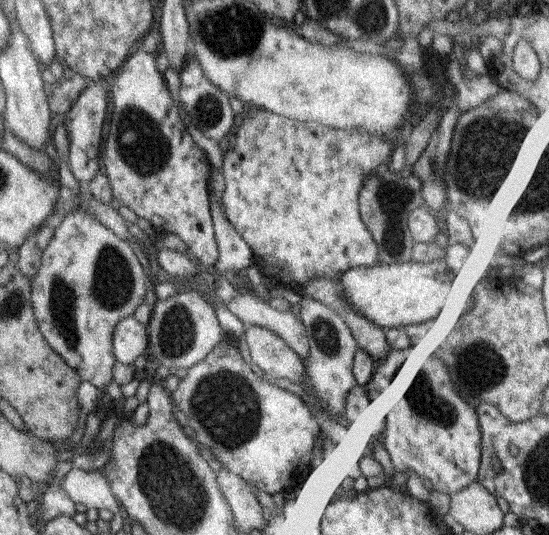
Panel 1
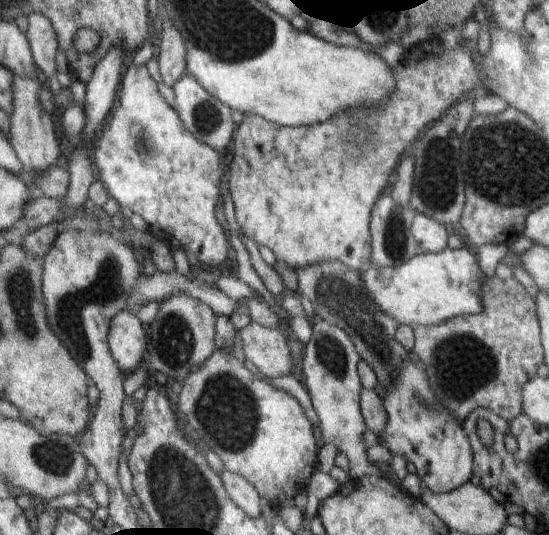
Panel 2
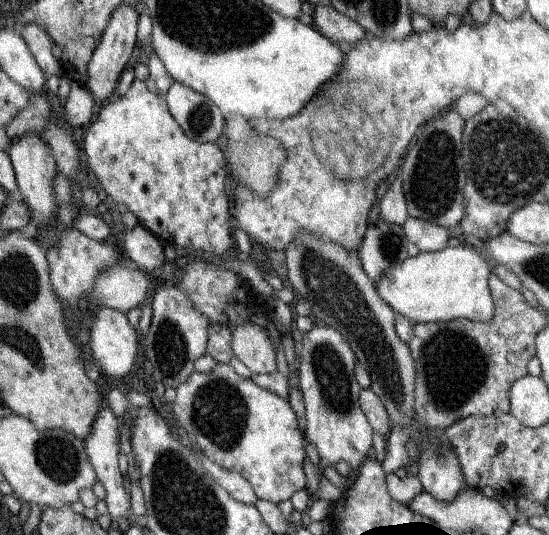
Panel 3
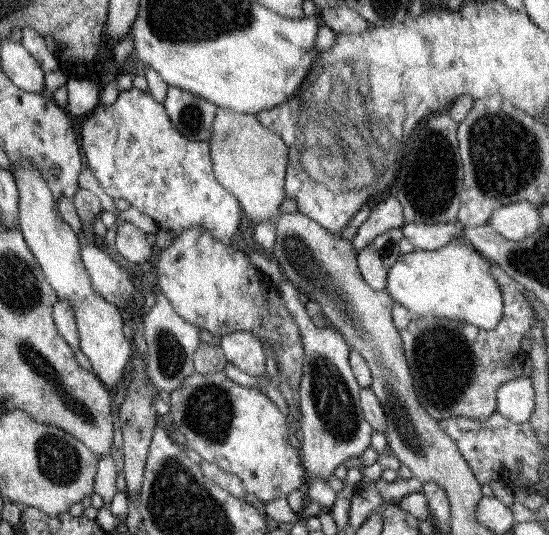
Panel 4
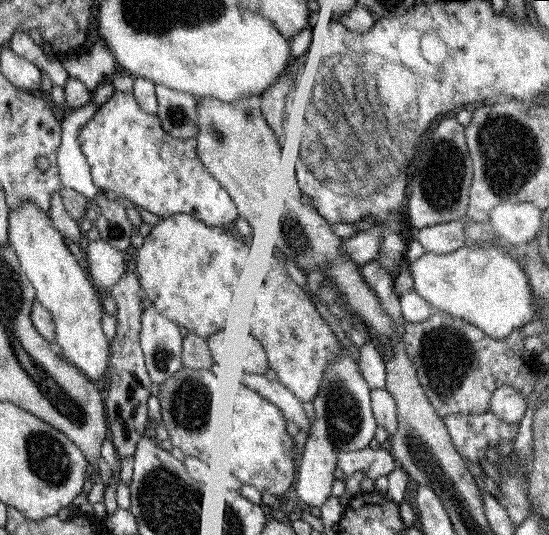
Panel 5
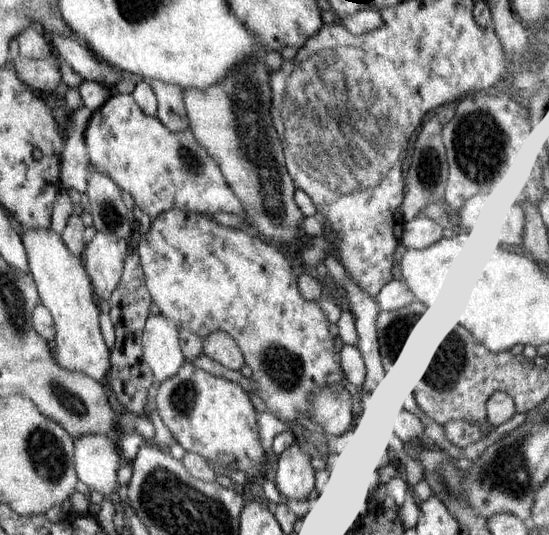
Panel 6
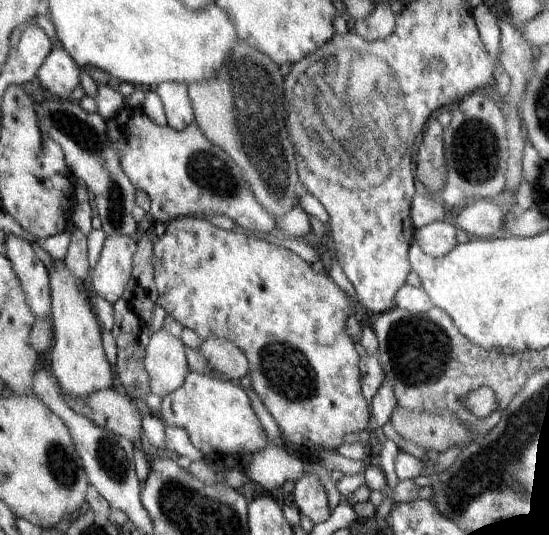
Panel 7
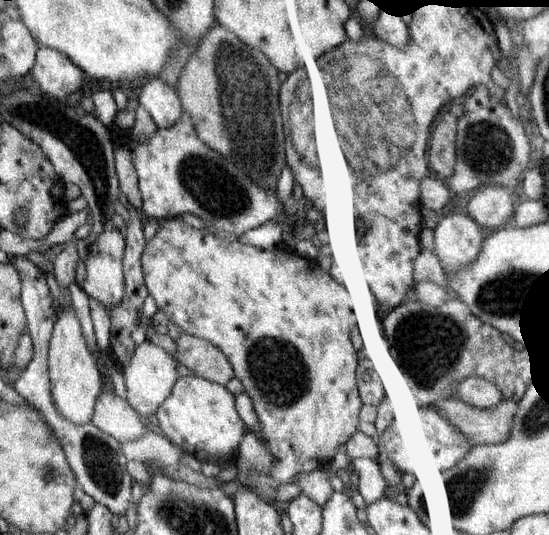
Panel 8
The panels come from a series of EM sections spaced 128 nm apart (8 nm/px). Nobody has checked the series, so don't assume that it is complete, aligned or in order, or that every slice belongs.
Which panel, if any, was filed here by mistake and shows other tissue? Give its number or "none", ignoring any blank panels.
none

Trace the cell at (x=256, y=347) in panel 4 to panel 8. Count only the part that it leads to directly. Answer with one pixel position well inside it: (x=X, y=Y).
(x=206, y=361)

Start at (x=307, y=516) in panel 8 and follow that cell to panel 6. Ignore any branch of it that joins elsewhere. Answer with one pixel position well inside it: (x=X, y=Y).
(x=295, y=480)

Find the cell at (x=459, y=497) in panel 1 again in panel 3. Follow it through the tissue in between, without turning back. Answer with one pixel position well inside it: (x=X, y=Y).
(x=471, y=512)

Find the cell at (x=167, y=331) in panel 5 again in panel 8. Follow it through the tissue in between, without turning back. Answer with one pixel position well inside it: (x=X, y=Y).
(x=152, y=374)

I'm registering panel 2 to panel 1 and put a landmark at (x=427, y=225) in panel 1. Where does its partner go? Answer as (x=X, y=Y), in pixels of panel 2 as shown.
(x=434, y=230)

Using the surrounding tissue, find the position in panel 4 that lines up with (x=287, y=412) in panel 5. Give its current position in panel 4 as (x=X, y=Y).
(x=278, y=410)

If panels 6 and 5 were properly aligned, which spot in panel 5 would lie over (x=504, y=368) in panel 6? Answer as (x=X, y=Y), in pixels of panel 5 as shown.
(x=501, y=363)

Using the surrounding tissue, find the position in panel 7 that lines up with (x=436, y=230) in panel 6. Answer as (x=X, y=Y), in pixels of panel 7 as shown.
(x=445, y=235)

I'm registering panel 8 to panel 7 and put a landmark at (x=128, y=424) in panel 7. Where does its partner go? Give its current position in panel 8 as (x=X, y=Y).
(x=118, y=427)

